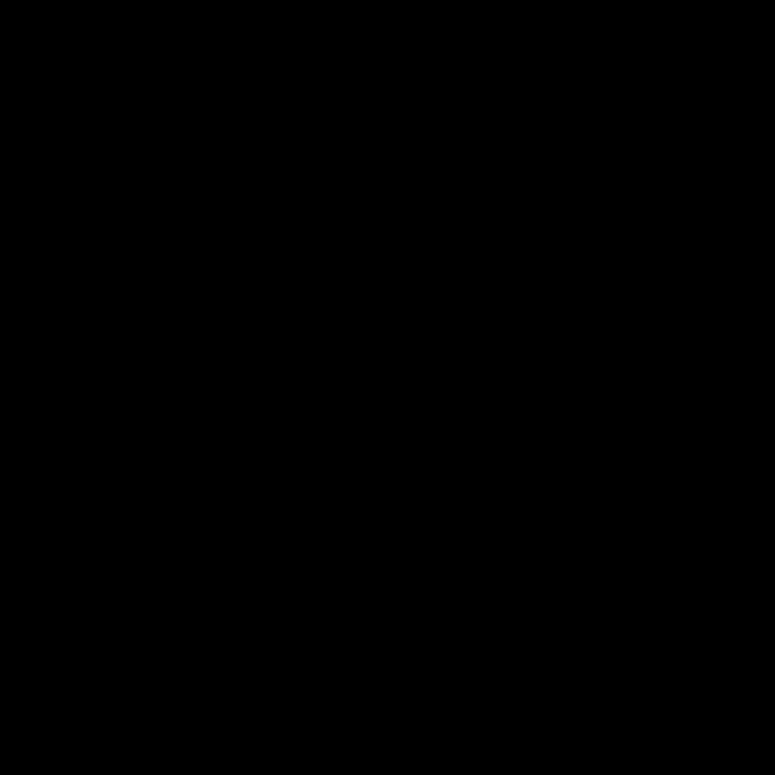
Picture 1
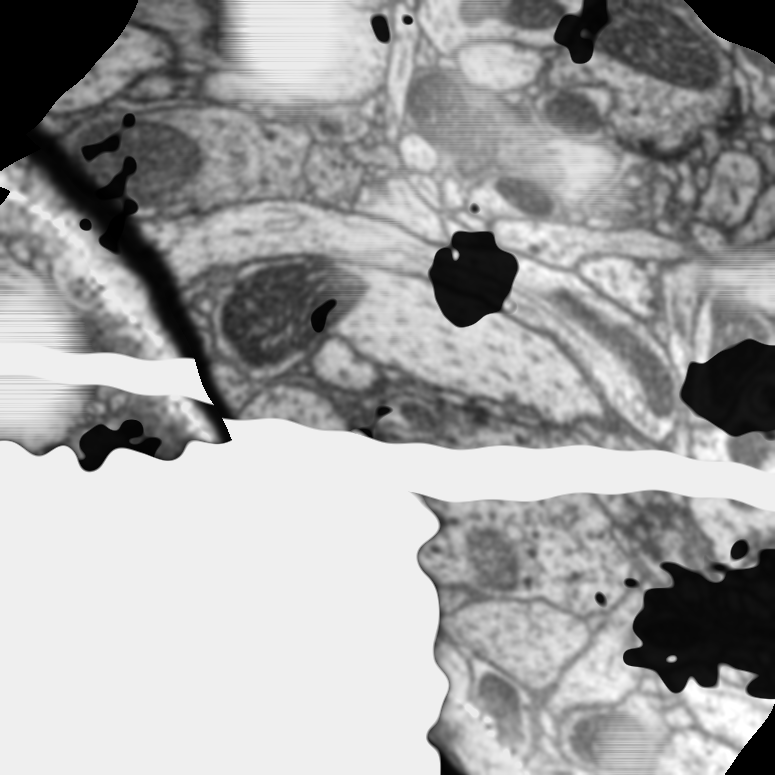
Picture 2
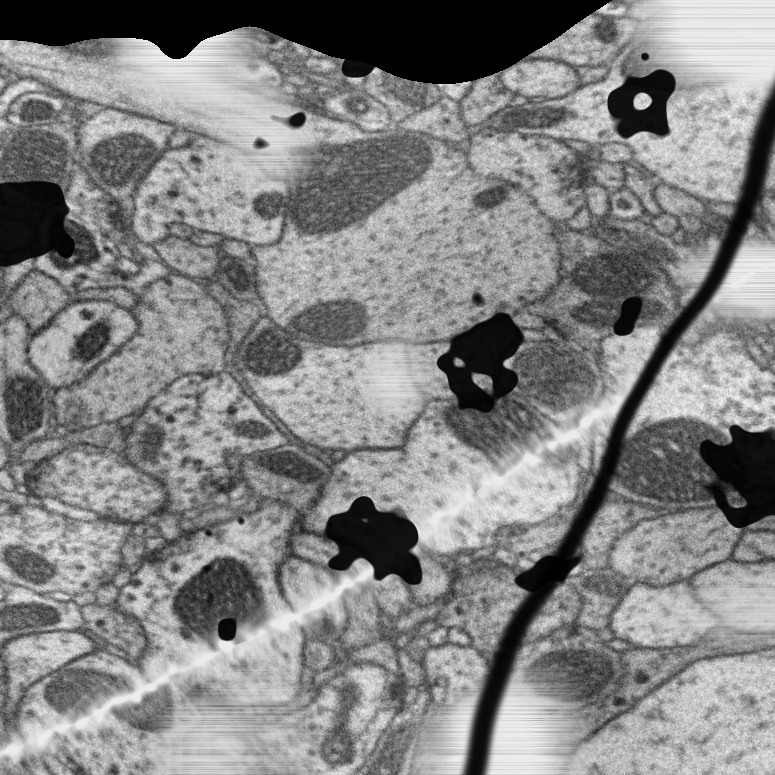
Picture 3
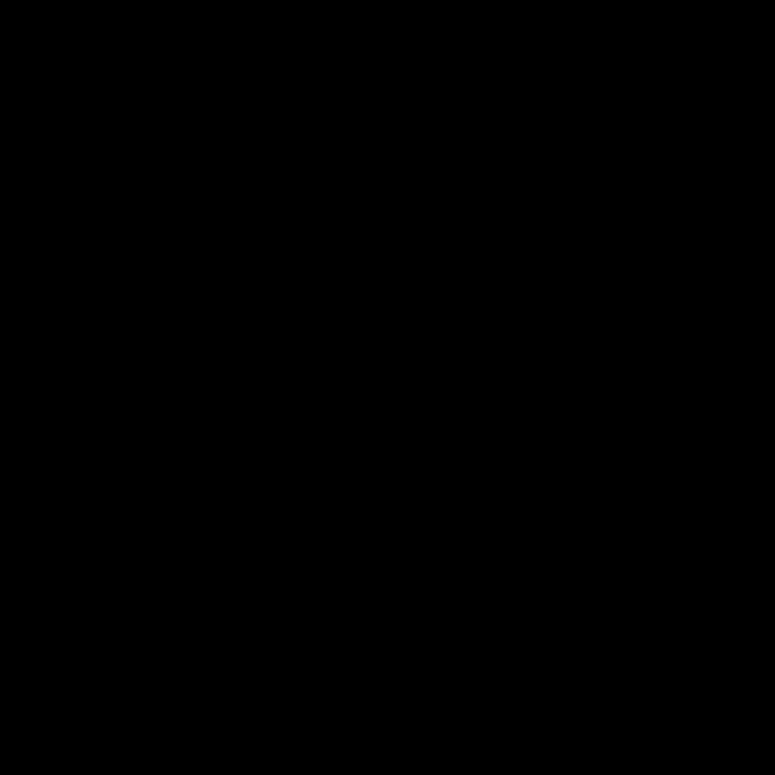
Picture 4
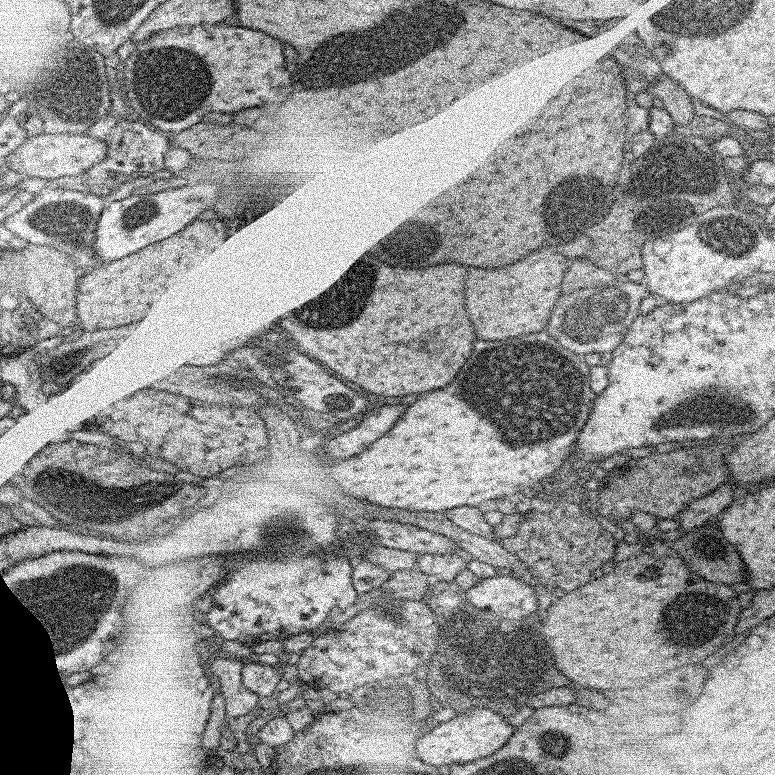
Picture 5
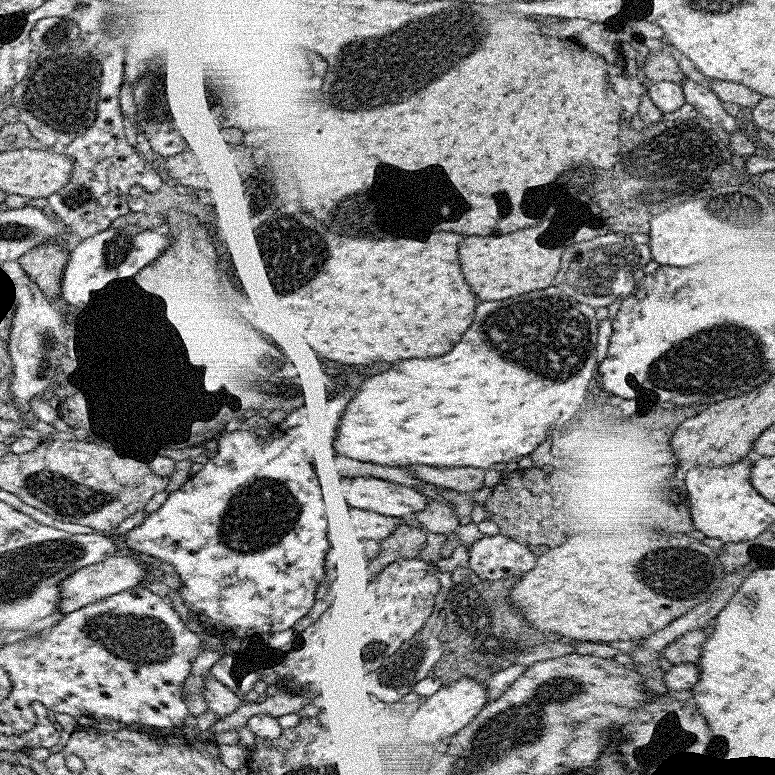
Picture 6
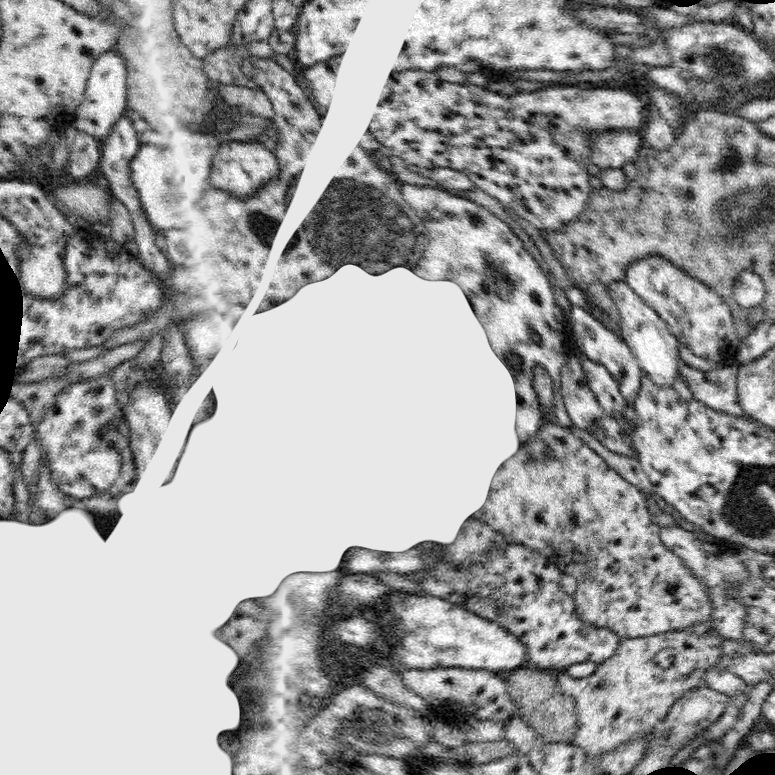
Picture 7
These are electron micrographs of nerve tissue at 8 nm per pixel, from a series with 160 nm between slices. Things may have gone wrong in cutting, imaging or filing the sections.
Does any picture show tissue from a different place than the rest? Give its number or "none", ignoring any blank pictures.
7

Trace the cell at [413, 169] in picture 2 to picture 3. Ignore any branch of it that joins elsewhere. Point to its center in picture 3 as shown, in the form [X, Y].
[450, 674]

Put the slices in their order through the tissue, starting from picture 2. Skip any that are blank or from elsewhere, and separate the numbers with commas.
2, 5, 6, 3

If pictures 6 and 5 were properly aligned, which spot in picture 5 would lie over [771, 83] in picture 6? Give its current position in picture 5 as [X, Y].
[758, 93]

